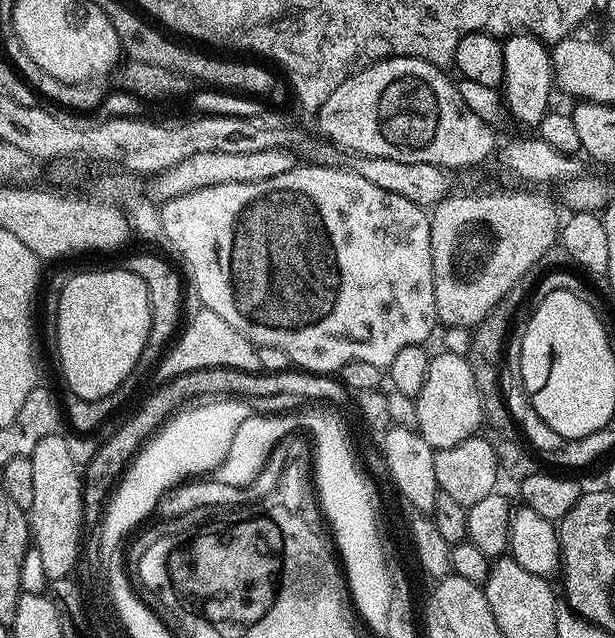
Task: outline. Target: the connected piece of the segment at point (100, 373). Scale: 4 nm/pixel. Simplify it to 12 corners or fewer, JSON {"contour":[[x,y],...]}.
{"contour":[[80,272],[56,300],[67,391],[101,400],[150,343],[146,282]]}

